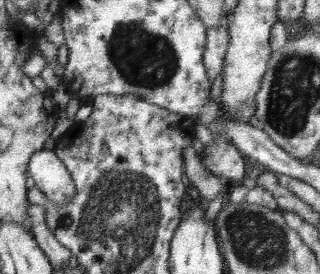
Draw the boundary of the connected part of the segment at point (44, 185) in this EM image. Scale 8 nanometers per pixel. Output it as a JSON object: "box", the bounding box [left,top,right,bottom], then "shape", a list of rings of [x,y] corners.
{"box":[27,149,76,203],"shape":[[[42,149],[32,154],[27,166],[27,172],[35,181],[34,191],[44,194],[44,199],[48,199],[52,203],[68,202],[76,193],[76,186],[74,186],[74,180],[70,176],[70,172],[52,150]]]}

